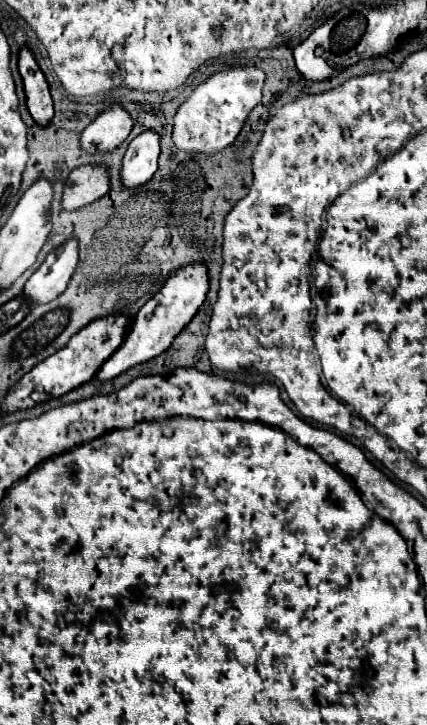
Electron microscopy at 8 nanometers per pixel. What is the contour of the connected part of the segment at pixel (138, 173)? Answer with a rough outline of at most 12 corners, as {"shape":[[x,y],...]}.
{"shape":[[138,134],[124,154],[124,186],[146,184],[160,156],[160,134]]}

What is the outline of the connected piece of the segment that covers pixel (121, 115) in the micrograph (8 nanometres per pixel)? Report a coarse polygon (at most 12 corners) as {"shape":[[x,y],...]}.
{"shape":[[122,104],[104,108],[82,132],[82,150],[114,150],[134,122]]}

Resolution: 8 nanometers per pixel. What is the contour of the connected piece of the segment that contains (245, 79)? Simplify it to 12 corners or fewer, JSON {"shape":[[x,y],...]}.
{"shape":[[264,72],[200,82],[174,116],[182,150],[216,154],[260,102]]}

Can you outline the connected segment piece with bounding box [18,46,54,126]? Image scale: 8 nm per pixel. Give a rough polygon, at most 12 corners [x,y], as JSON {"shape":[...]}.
{"shape":[[30,48],[20,50],[28,110],[38,124],[54,116],[46,76]]}

